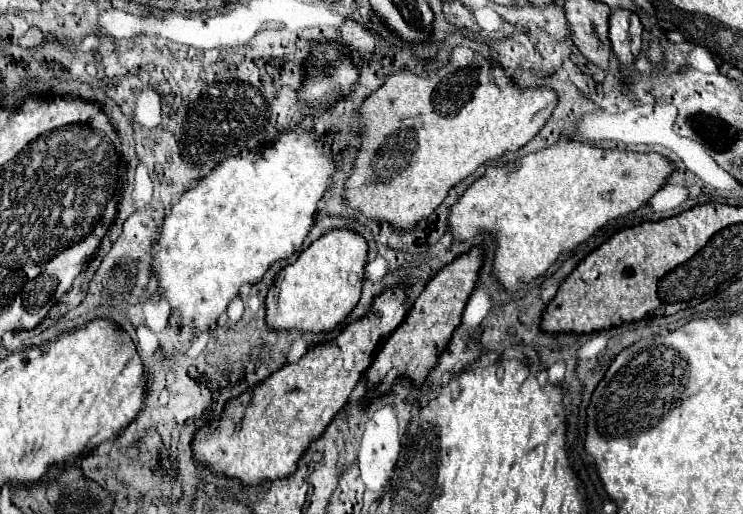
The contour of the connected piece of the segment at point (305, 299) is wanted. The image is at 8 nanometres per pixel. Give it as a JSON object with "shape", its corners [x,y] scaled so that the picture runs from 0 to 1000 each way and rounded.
{"shape":[[[448,444],[419,471],[402,502],[373,529],[359,572],[359,630],[373,642],[443,646],[478,599],[494,514],[494,467],[478,447]]]}

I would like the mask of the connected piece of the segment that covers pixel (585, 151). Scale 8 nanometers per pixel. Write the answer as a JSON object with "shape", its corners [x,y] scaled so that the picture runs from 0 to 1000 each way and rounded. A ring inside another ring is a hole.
{"shape":[[[752,268],[744,284],[725,296],[696,307],[682,323],[658,323],[655,335],[639,350],[604,409],[604,440],[612,467],[629,467],[645,447],[655,447],[672,467],[672,486],[666,490],[664,529],[672,549],[693,568],[712,545],[736,529],[736,521],[777,475],[798,459],[822,424],[841,420],[860,401],[871,397],[873,385],[895,358],[895,350],[908,331],[908,319],[895,304],[882,296],[844,296],[844,292],[814,292],[787,276]]]}

